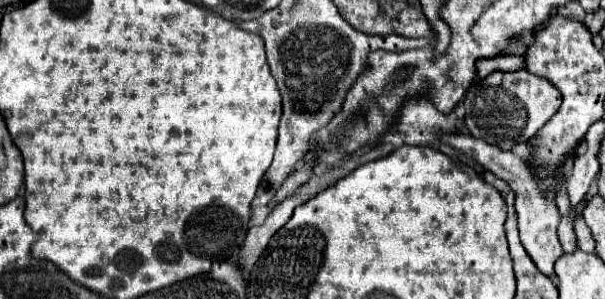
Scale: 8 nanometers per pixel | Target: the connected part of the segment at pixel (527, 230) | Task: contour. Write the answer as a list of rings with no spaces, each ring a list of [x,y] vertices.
[[[446,133],[446,135],[442,135],[442,143],[476,159],[486,171],[492,171],[496,177],[508,181],[510,189],[516,193],[516,215],[518,215],[520,241],[522,241],[524,249],[528,251],[528,255],[532,257],[532,261],[536,263],[536,267],[544,275],[552,277],[554,275],[554,261],[564,253],[562,245],[558,241],[558,235],[556,235],[556,227],[560,223],[560,213],[558,213],[558,207],[554,205],[554,201],[546,199],[546,193],[540,189],[538,179],[536,179],[530,163],[526,159],[520,159],[512,151],[502,151],[500,147],[494,147],[490,143],[482,143],[482,139],[474,139],[472,135],[464,135],[464,133]]]

